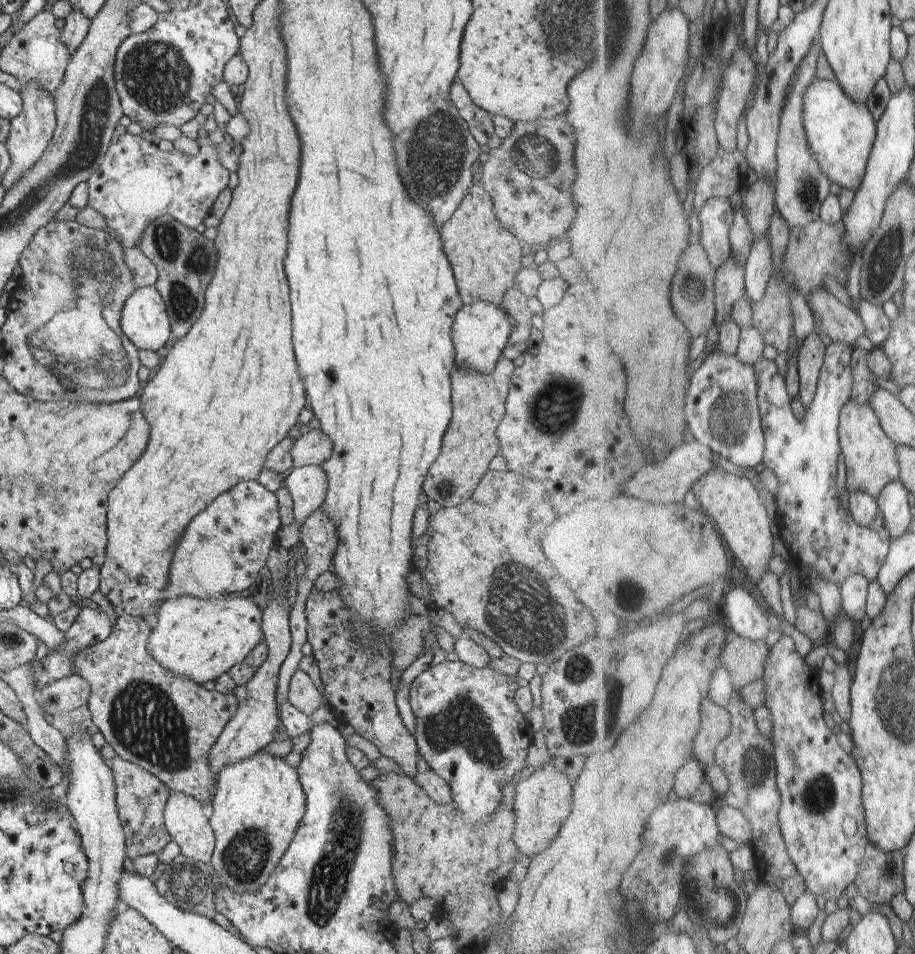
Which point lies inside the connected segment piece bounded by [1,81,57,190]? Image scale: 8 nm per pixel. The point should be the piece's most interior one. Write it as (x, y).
(30, 132)

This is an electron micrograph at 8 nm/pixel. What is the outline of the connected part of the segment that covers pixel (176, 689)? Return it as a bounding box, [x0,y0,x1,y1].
[74,614,238,810]

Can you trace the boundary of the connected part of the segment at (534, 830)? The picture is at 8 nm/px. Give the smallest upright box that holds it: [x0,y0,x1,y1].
[513,762,572,861]

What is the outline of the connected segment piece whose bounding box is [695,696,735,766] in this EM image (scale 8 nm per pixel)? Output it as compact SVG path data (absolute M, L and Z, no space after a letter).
M706 697L703 708L703 726L695 744L696 758L707 766L717 764L721 744L734 732L733 712Z

